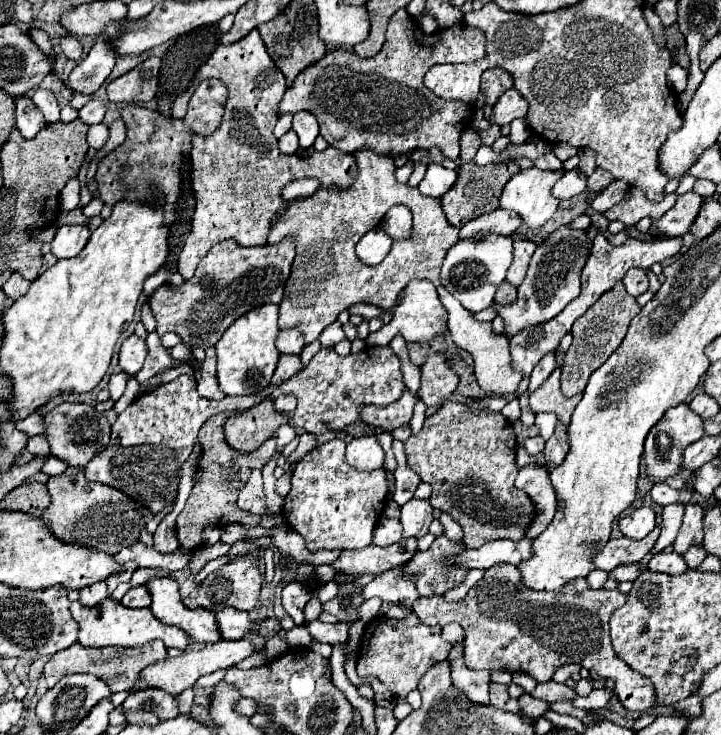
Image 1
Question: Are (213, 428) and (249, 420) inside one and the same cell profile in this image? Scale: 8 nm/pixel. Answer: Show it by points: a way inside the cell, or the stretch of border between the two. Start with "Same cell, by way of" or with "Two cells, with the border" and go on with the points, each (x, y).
Two cells, with the border (233, 414), (224, 423), (224, 437), (231, 448), (239, 452), (253, 453), (265, 440), (275, 436)

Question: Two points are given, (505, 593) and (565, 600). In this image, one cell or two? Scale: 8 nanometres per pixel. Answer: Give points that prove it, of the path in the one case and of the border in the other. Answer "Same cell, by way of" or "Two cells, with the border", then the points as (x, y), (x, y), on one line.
Same cell, by way of (535, 611)

